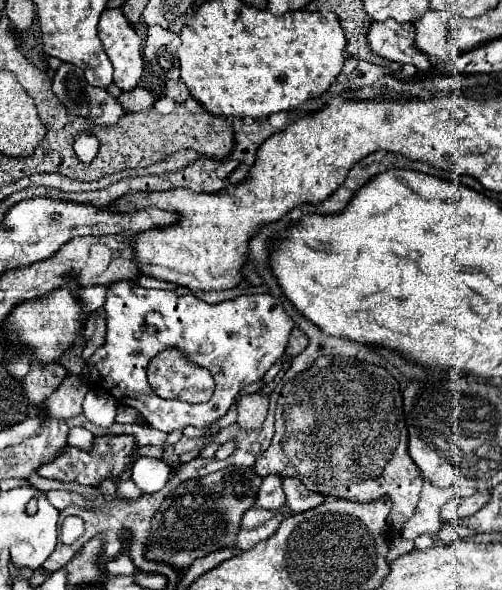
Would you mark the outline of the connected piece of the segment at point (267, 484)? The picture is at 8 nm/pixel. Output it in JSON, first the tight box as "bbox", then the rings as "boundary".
{"bbox":[255,475,285,511],"boundary":[[[269,475],[267,479],[263,479],[255,505],[267,511],[277,511],[277,507],[283,507],[285,503],[285,495],[281,491],[281,477],[279,475]]]}

